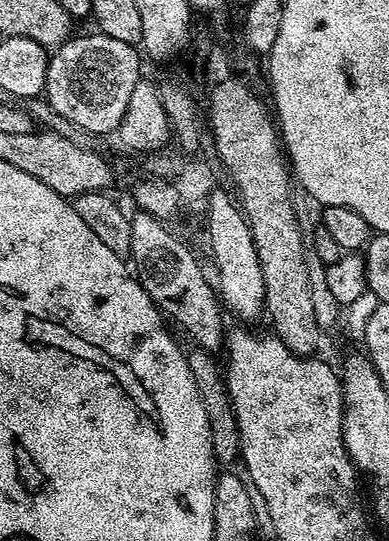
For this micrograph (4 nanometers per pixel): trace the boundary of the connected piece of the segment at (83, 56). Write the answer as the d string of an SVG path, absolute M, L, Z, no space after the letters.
M100 32L85 34L82 38L70 37L68 42L56 47L49 54L49 67L43 98L59 117L69 122L70 127L86 130L89 134L109 134L120 131L121 121L127 112L127 104L131 100L131 92L135 92L135 84L143 81L141 74L141 58L138 47L123 44L123 40L111 40L111 36Z

